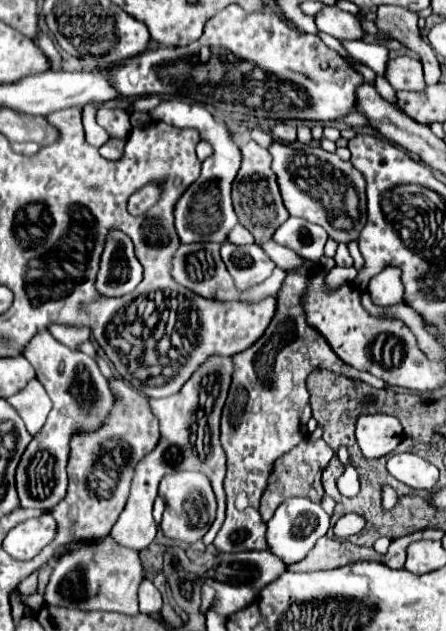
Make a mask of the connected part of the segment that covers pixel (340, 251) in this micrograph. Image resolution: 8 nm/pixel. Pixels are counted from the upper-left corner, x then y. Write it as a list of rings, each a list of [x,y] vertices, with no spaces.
[[[339,245],[337,247],[337,255],[335,255],[335,263],[339,267],[353,267],[353,257],[347,251],[347,245]]]

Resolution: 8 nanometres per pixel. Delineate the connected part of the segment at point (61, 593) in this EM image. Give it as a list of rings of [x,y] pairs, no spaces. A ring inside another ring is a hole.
[[[103,537],[89,549],[81,549],[81,553],[69,553],[63,557],[45,587],[45,603],[59,605],[65,609],[81,609],[81,611],[119,611],[119,613],[139,613],[137,607],[137,589],[143,579],[143,563],[139,553],[133,549],[123,549],[113,541],[113,537]]]

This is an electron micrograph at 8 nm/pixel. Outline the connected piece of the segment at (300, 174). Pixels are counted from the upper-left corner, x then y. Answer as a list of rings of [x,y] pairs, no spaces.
[[[279,141],[271,143],[269,153],[273,157],[271,169],[277,175],[279,191],[289,215],[321,225],[337,243],[357,241],[367,221],[367,205],[365,179],[351,161],[341,161],[337,153],[327,153],[321,147],[293,149]]]

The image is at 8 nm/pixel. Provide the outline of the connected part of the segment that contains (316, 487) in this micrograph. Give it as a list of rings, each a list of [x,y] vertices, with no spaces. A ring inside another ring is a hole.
[[[307,437],[307,441],[301,441],[301,445],[291,449],[287,457],[281,457],[281,461],[277,461],[277,465],[269,477],[269,485],[261,499],[261,519],[267,523],[273,517],[275,509],[289,497],[307,497],[315,503],[321,503],[321,499],[325,495],[323,485],[321,485],[321,473],[333,455],[335,455],[335,451],[329,445],[325,445],[323,439],[311,441]]]

